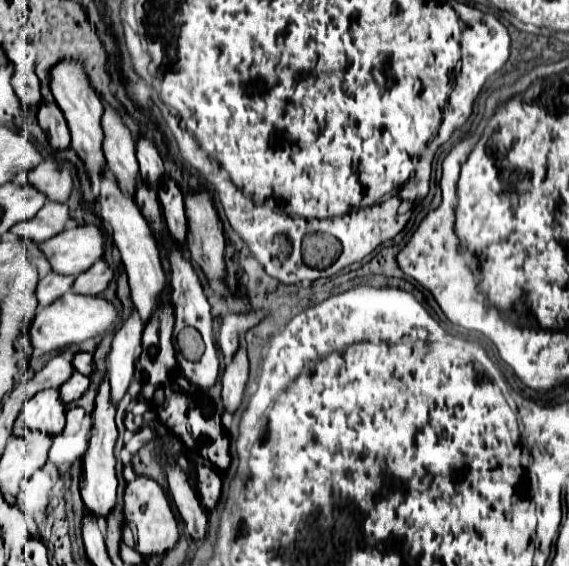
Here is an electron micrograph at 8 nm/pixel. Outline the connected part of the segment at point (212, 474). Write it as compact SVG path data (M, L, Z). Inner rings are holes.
M197 464L197 494L207 512L213 512L221 500L221 478L215 470Z

